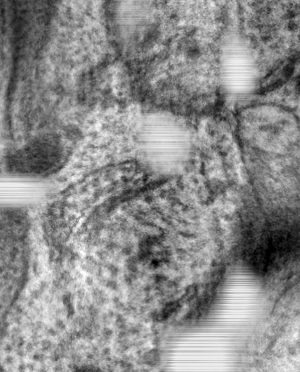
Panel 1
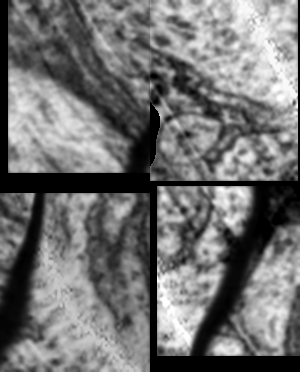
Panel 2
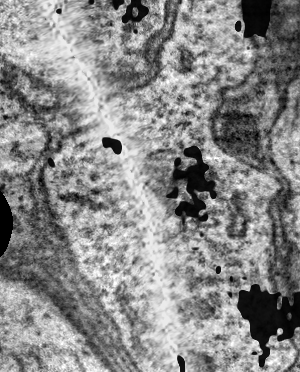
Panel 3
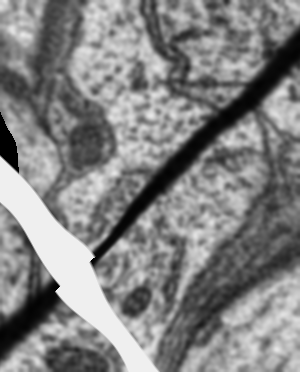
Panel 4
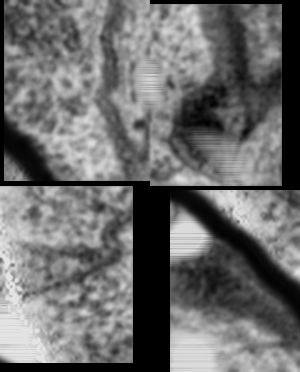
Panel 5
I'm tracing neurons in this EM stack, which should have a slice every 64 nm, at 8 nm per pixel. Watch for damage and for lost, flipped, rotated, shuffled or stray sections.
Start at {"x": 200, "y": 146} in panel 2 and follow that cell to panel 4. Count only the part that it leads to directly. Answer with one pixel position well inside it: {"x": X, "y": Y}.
{"x": 284, "y": 104}

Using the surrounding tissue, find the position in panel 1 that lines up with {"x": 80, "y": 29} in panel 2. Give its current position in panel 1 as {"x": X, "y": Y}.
{"x": 257, "y": 217}

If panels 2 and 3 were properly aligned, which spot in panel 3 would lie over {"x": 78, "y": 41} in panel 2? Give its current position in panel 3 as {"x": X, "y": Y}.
{"x": 62, "y": 245}

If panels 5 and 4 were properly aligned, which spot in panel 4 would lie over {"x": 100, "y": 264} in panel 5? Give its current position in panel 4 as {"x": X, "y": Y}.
{"x": 194, "y": 92}

